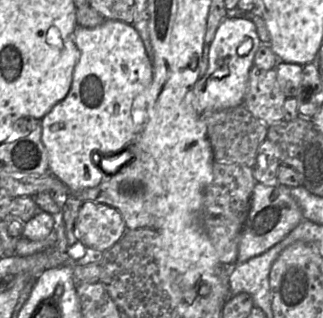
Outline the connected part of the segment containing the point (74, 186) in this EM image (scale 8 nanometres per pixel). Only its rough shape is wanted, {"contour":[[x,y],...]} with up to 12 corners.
{"contour":[[132,24],[77,26],[67,96],[42,119],[69,194],[140,134],[153,65]]}

